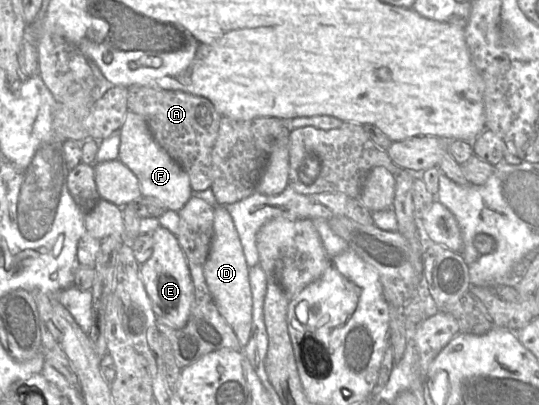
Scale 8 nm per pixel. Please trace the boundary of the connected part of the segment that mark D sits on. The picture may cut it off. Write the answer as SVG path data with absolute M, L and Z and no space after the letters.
M214 206L213 236L204 264L204 277L220 315L233 329L242 348L249 340L252 320L248 270L239 235L230 213L223 206Z

